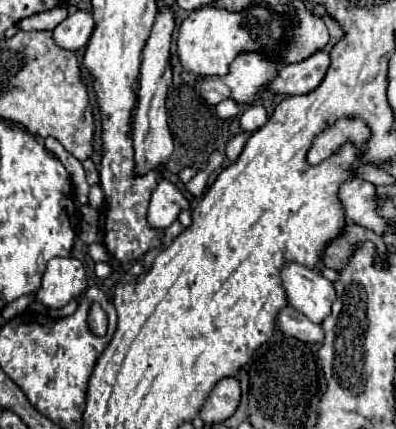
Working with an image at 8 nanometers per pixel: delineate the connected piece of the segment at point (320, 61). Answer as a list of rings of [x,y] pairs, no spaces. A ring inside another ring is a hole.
[[[316,51],[304,59],[304,63],[288,63],[278,71],[278,77],[268,85],[268,91],[284,95],[304,95],[314,91],[324,79],[330,67],[330,57],[324,51]]]

